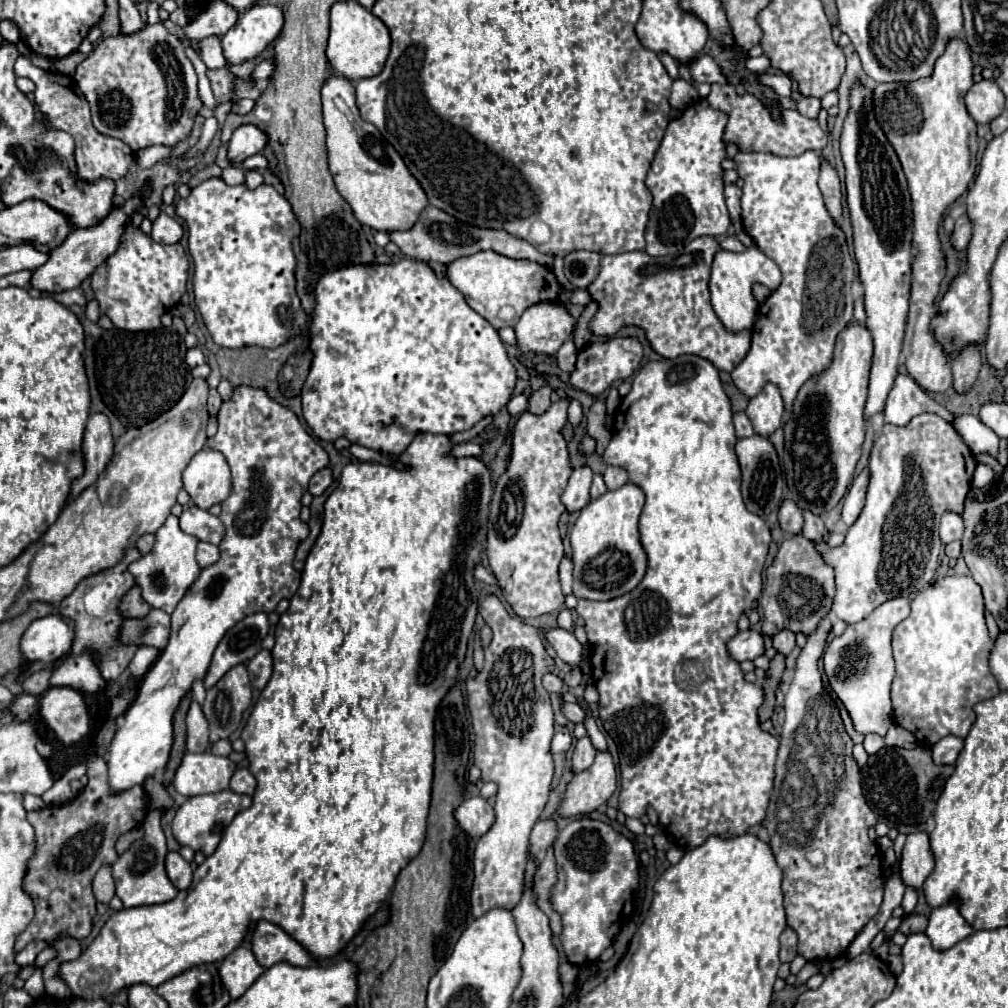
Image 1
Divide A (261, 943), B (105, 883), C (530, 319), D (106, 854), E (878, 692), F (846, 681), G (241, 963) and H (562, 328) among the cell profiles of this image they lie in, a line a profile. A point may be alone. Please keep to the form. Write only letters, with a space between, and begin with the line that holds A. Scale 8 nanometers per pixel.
A
B
C H
D
E F
G

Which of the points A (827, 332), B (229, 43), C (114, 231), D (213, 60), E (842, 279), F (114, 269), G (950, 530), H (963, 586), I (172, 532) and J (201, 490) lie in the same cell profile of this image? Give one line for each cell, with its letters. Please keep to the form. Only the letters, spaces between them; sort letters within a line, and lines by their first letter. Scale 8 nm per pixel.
A E
B
C
D
F
G
H
I
J

